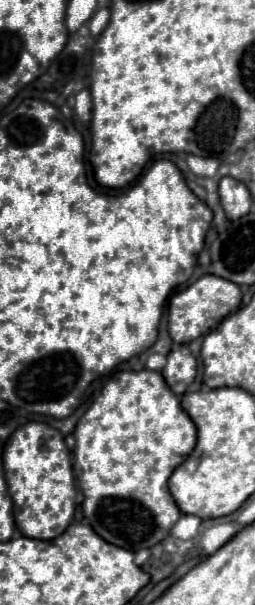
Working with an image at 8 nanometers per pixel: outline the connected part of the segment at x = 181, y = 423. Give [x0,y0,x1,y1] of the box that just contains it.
[74,370,196,552]

